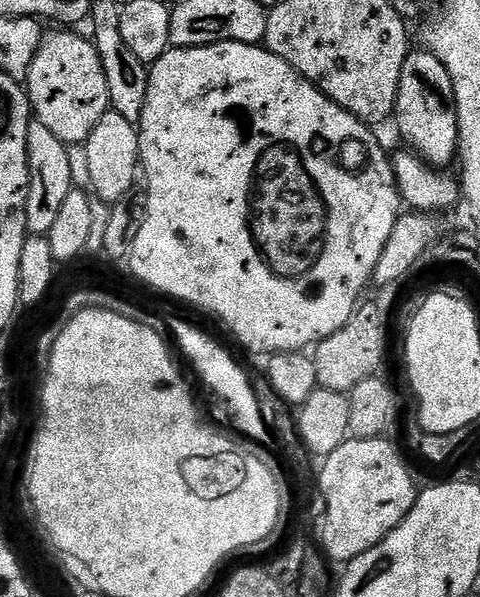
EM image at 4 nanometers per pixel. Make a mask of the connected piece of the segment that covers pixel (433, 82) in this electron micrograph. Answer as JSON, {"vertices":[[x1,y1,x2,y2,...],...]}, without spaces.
{"vertices":[[423,48,409,49,406,64,402,64,402,80,398,80,398,100,394,111,394,123,404,137,403,144,424,163,433,168,448,168,455,163,460,149,458,112,454,84,446,64,438,56]]}

